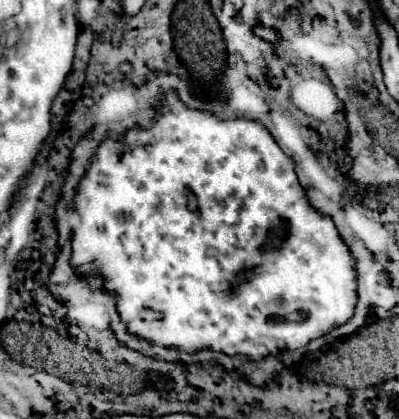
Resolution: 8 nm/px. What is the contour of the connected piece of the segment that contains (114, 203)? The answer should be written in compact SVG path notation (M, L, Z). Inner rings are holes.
M167 94L161 116L151 130L133 128L125 134L125 140L107 140L99 146L99 152L91 160L91 168L79 184L75 212L79 212L81 216L81 226L73 232L73 268L83 276L101 274L107 280L105 288L117 294L117 312L127 322L129 332L157 344L179 346L185 352L213 348L225 354L247 354L259 360L267 354L275 354L279 348L305 346L309 340L323 336L335 326L347 322L355 310L355 270L349 248L339 238L331 218L317 214L309 206L305 190L299 186L299 180L295 176L293 160L283 154L283 150L275 144L271 134L259 122L243 118L217 120L213 114L185 108L175 94Z

